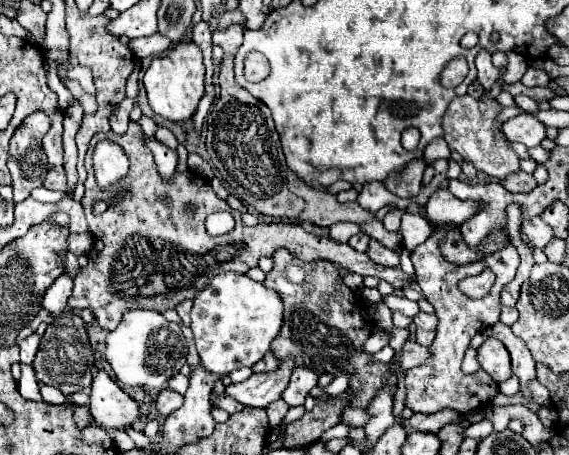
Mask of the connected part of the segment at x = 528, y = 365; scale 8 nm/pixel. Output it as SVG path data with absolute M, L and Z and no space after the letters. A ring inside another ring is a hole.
M496 323L494 327L490 327L488 329L488 335L490 337L496 337L496 339L500 339L504 345L506 345L506 349L508 349L508 353L510 353L510 357L512 357L512 373L520 379L520 391L526 395L526 397L530 397L530 389L528 389L528 381L532 381L532 379L536 379L536 371L534 371L534 359L532 359L532 355L530 355L530 351L528 351L528 347L512 333L512 329L508 327L508 325L504 325L504 323Z

